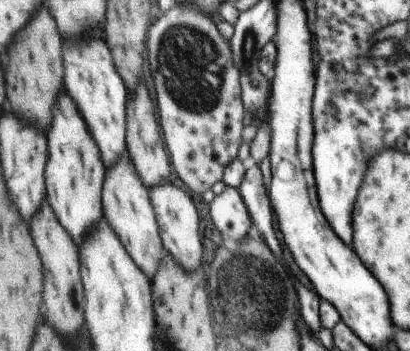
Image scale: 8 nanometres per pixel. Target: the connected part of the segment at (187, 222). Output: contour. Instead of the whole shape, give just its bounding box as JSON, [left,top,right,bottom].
[151,183,201,271]

